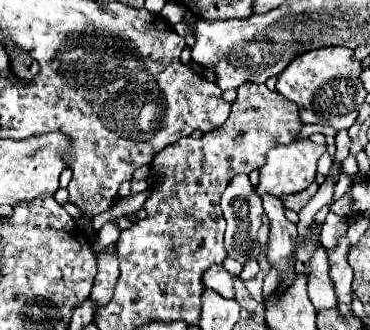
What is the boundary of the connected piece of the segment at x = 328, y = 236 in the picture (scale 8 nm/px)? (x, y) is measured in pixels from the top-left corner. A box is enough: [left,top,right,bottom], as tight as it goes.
[321,212,348,250]

